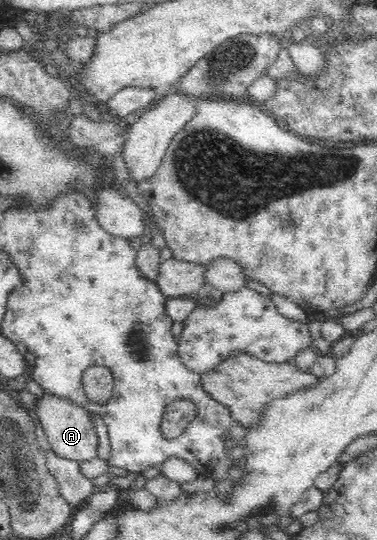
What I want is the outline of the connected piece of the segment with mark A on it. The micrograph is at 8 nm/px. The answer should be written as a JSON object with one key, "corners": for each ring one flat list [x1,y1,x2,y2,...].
{"corners":[[45,392,43,397,37,398,36,414,47,441,56,455,79,463,98,458,99,436,90,412,84,407,69,399]]}

